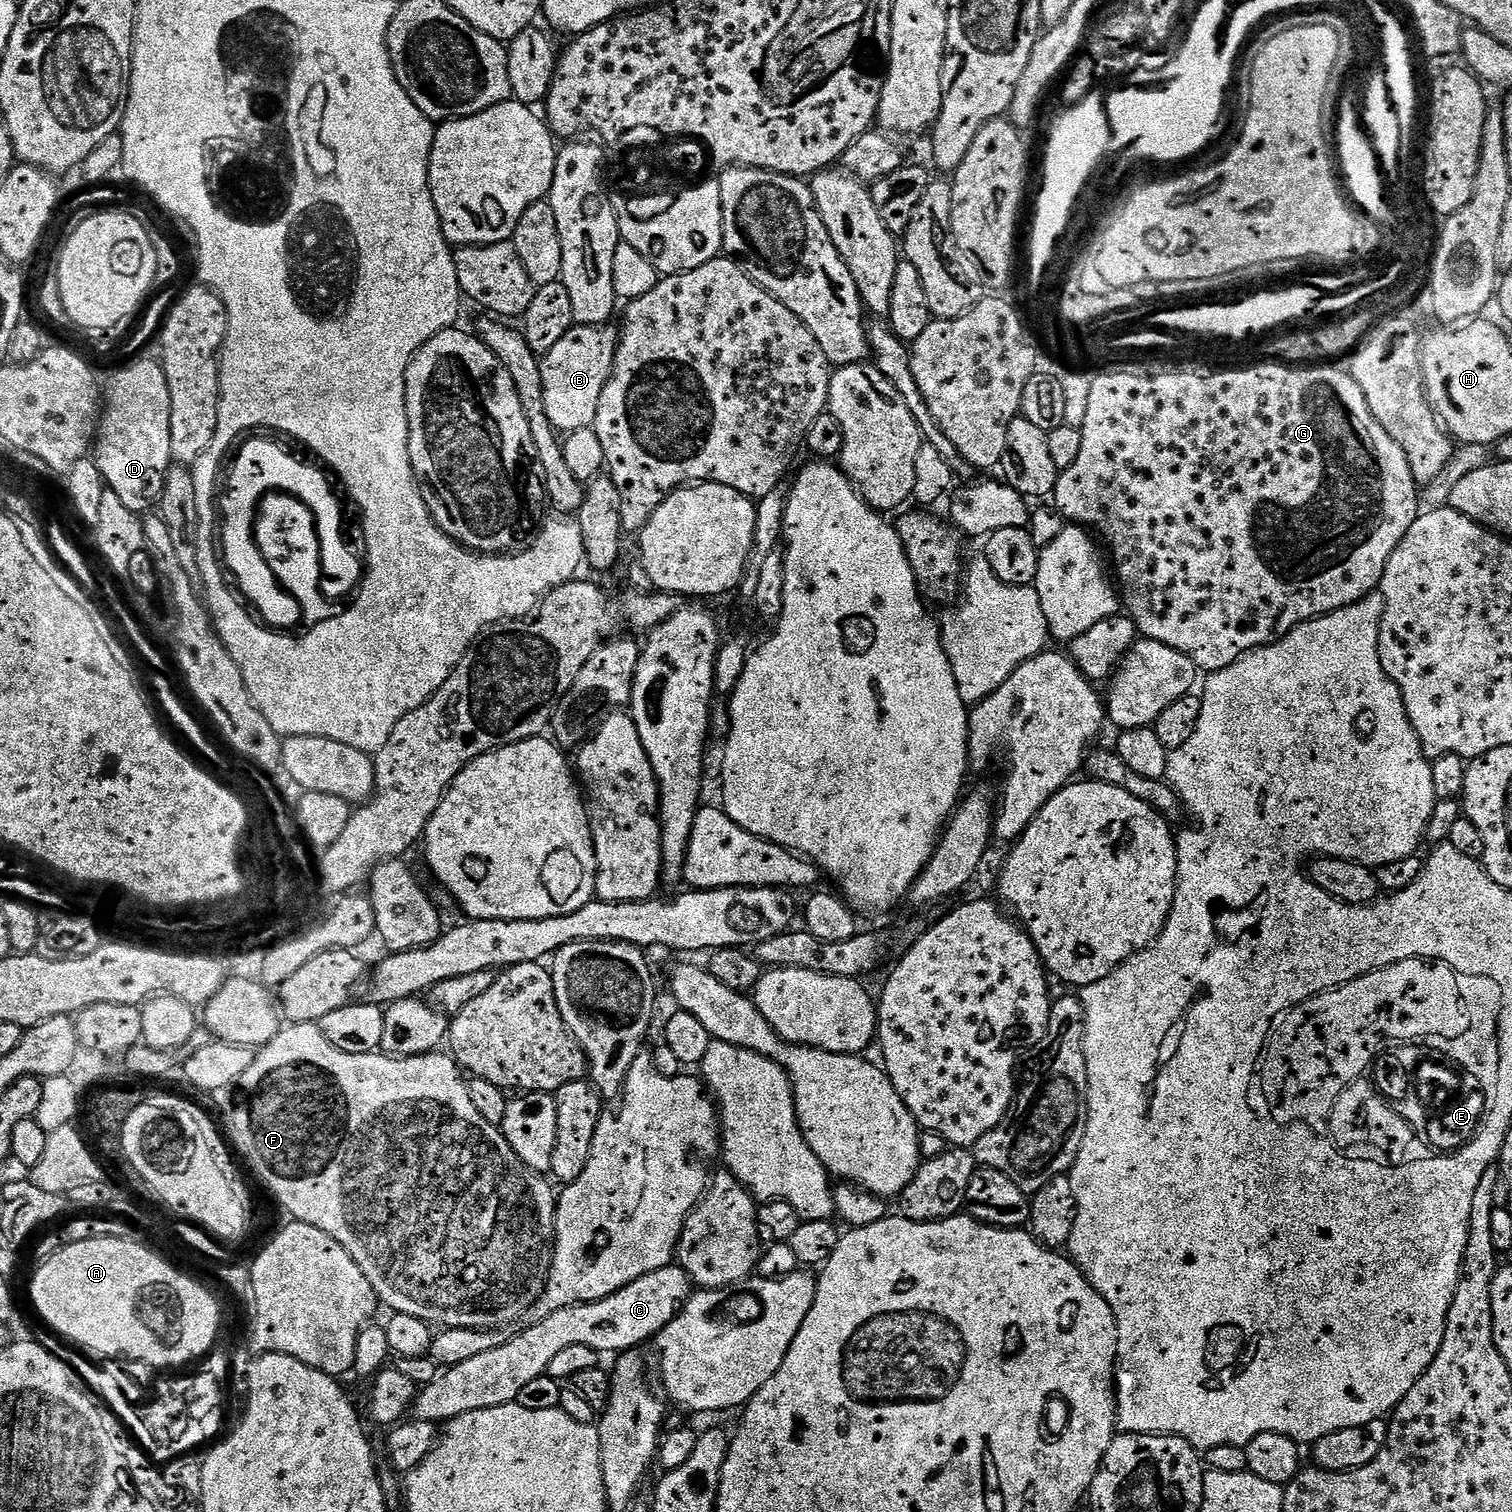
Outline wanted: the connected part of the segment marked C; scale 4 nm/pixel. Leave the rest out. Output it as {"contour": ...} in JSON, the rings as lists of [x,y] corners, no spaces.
{"contour":[[[669,1266],[662,1270],[654,1270],[634,1282],[630,1282],[630,1286],[622,1286],[622,1290],[618,1290],[598,1302],[575,1304],[554,1310],[554,1314],[550,1314],[550,1318],[542,1318],[529,1323],[527,1325],[529,1328],[522,1329],[517,1336],[509,1335],[502,1346],[498,1346],[494,1350],[486,1350],[486,1354],[478,1354],[475,1358],[466,1358],[466,1362],[461,1364],[445,1367],[436,1375],[434,1382],[423,1385],[417,1391],[416,1399],[413,1400],[410,1409],[411,1415],[415,1419],[430,1421],[440,1426],[467,1412],[513,1403],[518,1398],[520,1391],[533,1378],[545,1375],[550,1362],[561,1350],[567,1350],[569,1346],[590,1346],[595,1352],[601,1354],[607,1354],[607,1352],[619,1354],[639,1349],[643,1340],[651,1341],[679,1314],[680,1309],[688,1303],[688,1298],[693,1295],[693,1292],[694,1285],[692,1279],[686,1274],[686,1270],[682,1270],[679,1266]]]}

